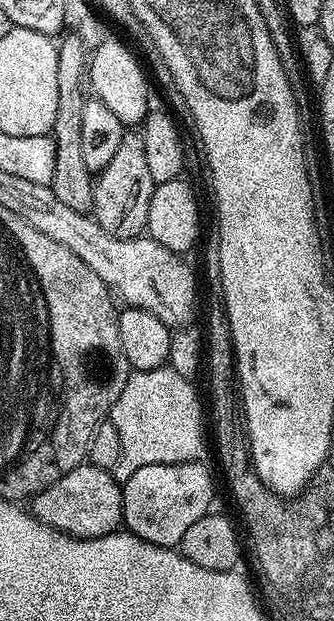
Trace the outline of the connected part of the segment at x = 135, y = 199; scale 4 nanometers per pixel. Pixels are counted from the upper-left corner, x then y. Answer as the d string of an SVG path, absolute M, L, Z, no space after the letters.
M124 132L121 147L113 155L109 167L98 173L93 181L93 216L99 228L119 241L140 236L146 230L149 219L149 199L157 188L153 174L149 172L149 163L145 160L145 139L142 132Z

